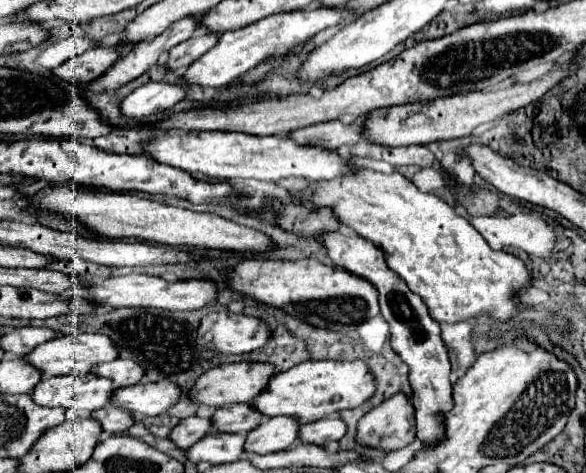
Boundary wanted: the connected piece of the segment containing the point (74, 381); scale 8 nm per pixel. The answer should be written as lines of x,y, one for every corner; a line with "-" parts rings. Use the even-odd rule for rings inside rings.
51,376
43,378
33,390
33,400
39,406
63,406
83,412
93,412
109,404
115,384
101,376

